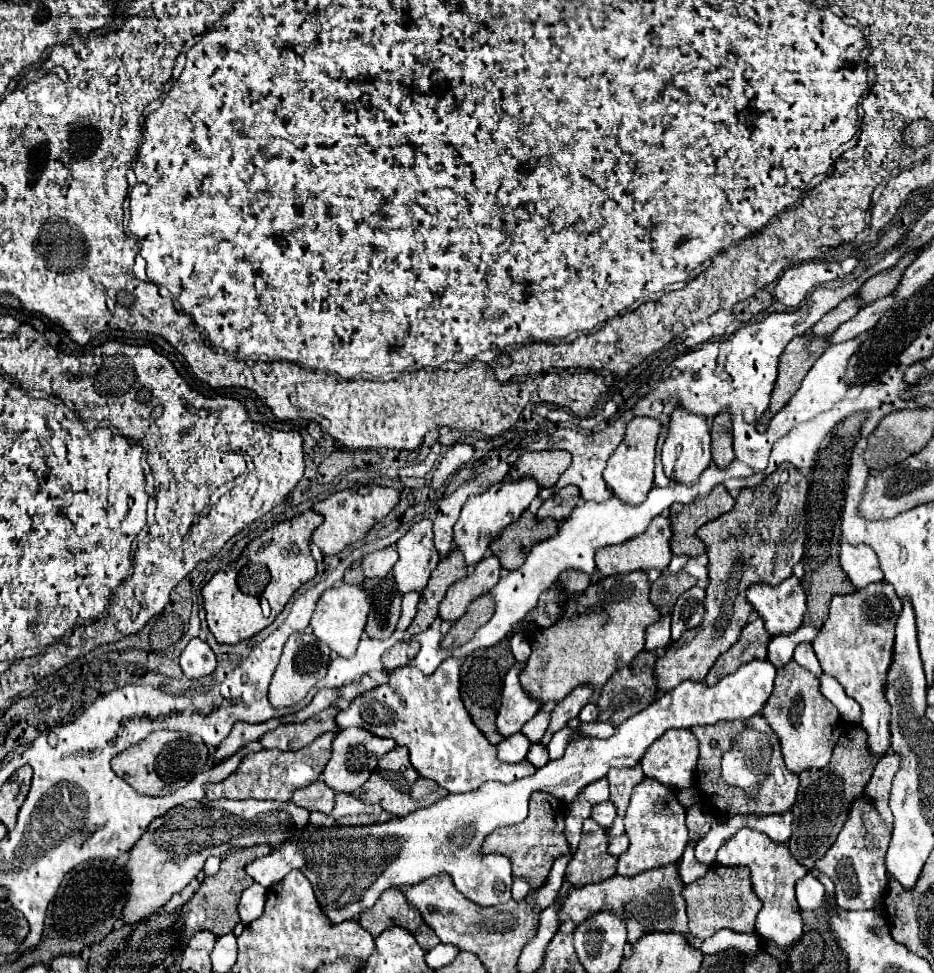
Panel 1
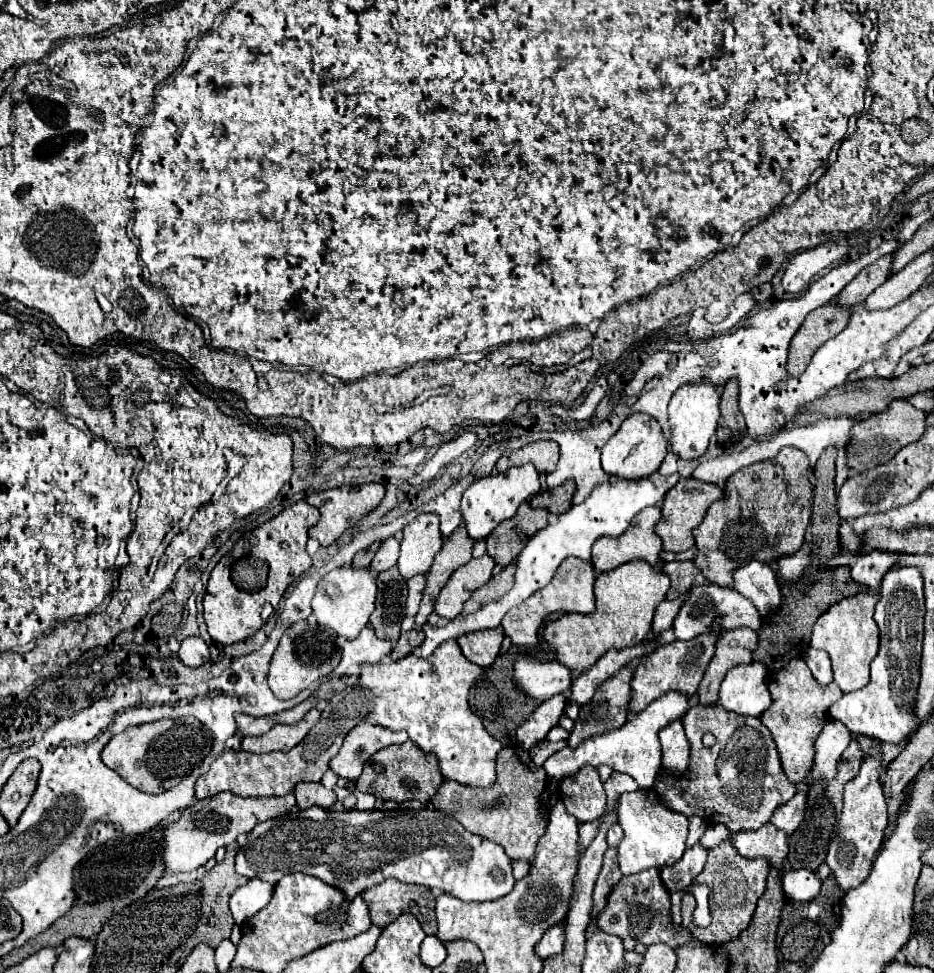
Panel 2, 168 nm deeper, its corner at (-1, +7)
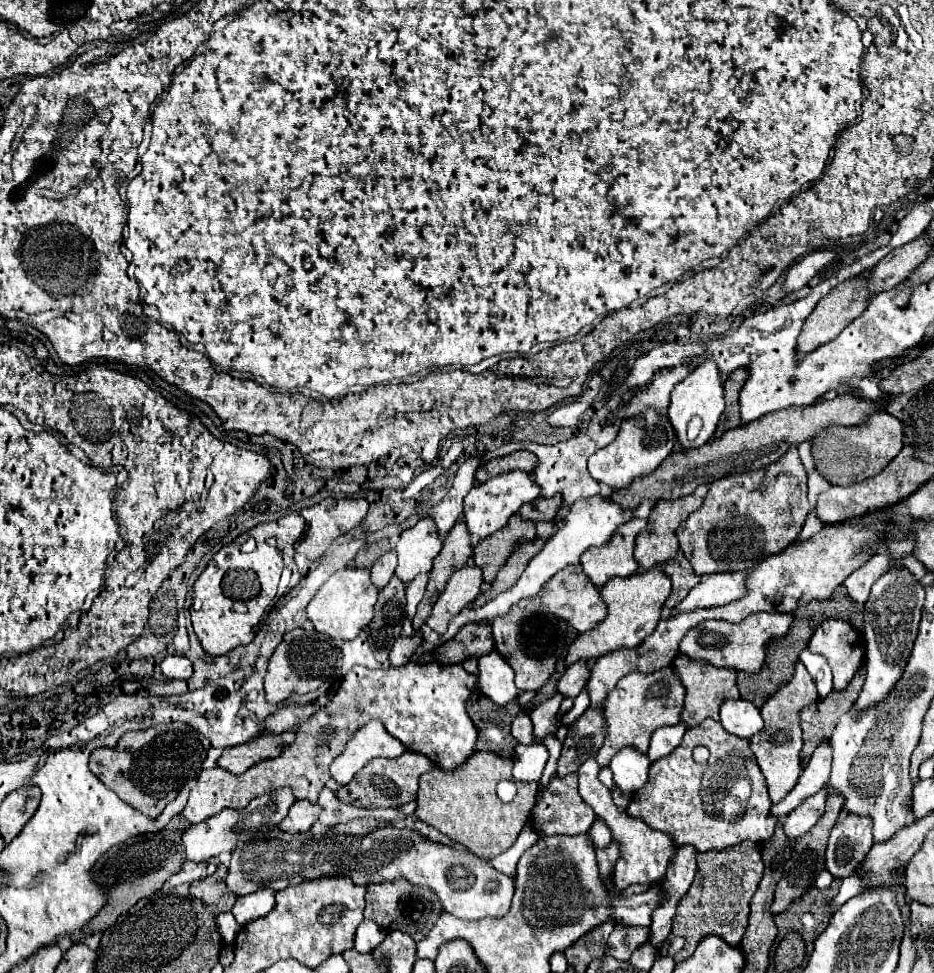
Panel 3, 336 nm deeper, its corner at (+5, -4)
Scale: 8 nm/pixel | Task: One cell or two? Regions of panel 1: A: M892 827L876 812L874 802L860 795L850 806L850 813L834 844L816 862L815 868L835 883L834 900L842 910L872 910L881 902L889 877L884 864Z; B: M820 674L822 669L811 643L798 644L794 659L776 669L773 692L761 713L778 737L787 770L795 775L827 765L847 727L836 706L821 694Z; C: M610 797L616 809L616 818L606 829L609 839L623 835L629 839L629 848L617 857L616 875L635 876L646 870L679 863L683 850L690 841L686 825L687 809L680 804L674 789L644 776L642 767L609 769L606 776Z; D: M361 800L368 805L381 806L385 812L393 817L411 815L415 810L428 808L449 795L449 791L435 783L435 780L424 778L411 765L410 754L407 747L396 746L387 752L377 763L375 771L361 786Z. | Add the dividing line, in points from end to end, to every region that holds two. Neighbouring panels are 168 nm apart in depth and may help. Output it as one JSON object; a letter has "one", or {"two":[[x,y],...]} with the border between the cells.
{"A":"one","B":{"two":[[794,658],[801,666],[817,677]]},"C":{"two":[[645,777],[630,794],[623,817],[624,833]]},"D":"one"}

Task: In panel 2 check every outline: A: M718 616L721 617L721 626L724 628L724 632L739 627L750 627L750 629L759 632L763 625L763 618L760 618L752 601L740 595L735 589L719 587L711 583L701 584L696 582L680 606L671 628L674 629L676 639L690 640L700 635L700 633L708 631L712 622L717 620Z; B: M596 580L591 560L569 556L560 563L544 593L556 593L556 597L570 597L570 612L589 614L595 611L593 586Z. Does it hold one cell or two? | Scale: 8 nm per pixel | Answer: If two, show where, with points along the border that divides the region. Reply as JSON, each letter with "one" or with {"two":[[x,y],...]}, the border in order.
{"A":"one","B":"one"}

